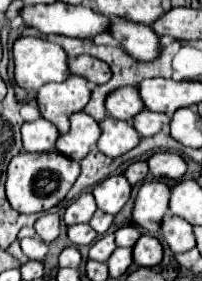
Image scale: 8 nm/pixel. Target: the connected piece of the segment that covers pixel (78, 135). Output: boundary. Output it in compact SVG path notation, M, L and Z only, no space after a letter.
M77 112L75 116L71 116L71 130L67 134L59 136L55 148L61 154L65 154L67 158L79 162L91 152L91 148L99 140L99 136L101 136L99 122L93 120L85 112Z

